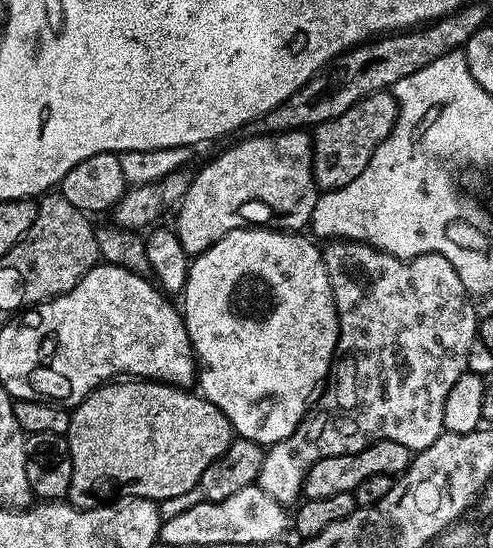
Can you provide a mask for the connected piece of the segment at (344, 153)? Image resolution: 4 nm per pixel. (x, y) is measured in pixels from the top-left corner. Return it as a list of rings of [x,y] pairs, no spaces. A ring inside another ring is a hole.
[[[379,92],[352,104],[352,108],[348,108],[348,112],[339,118],[323,122],[312,134],[314,183],[323,191],[339,190],[352,184],[352,180],[368,168],[368,160],[372,160],[374,149],[390,135],[397,117],[398,103],[394,101],[393,93]]]

